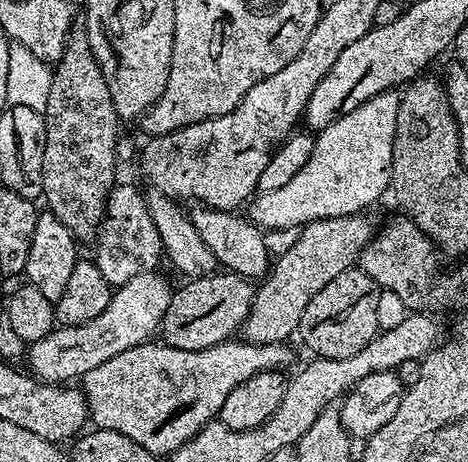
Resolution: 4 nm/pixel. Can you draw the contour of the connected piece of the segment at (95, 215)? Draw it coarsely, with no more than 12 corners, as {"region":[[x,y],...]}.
{"region":[[72,30],[45,105],[42,202],[94,240],[121,120]]}

